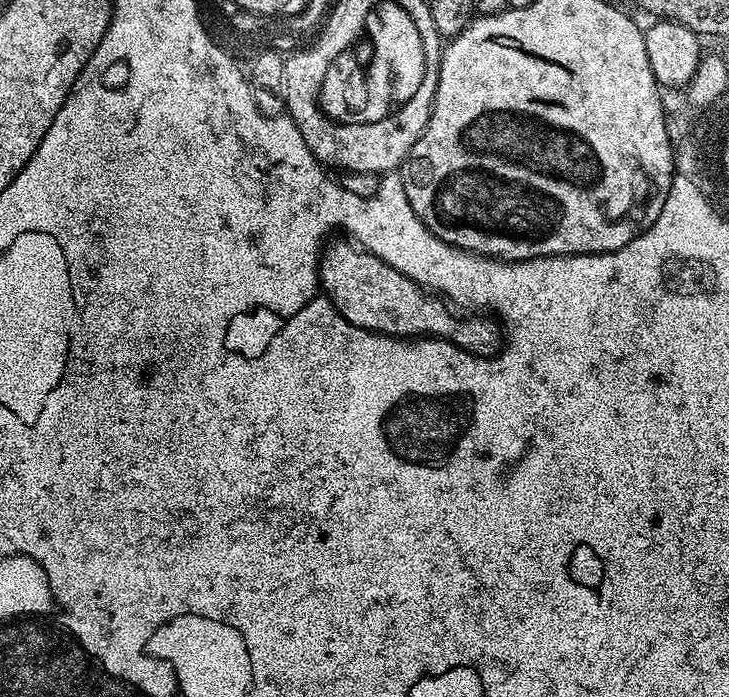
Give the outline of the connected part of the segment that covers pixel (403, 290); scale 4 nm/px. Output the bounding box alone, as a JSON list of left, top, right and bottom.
[319,240,502,358]

